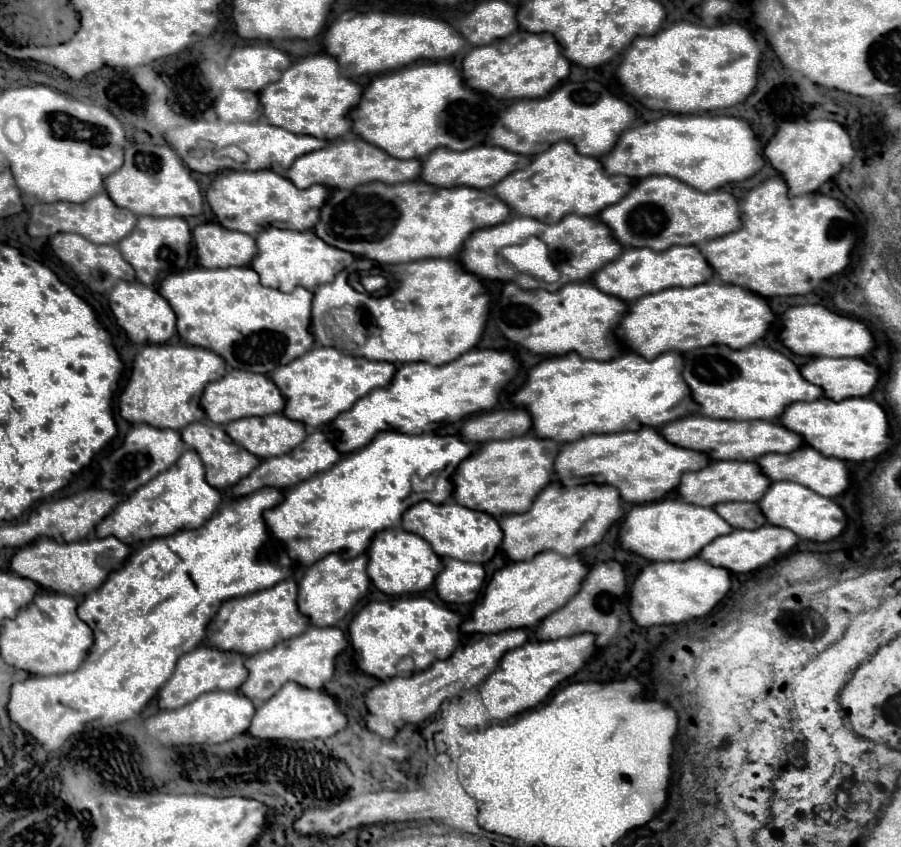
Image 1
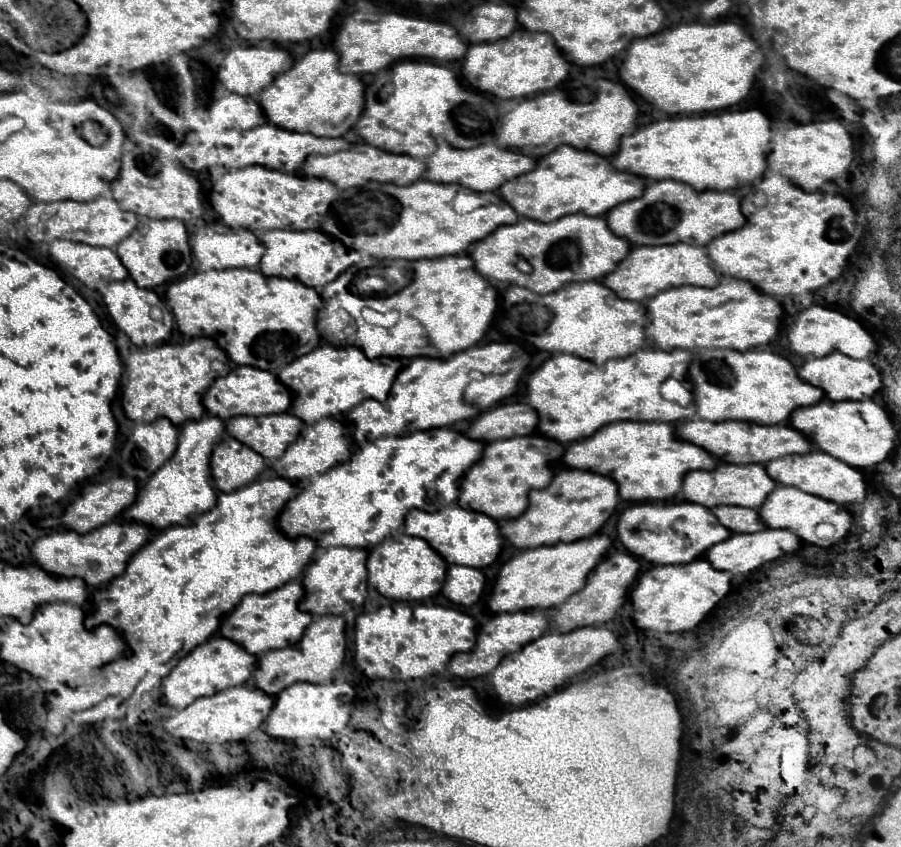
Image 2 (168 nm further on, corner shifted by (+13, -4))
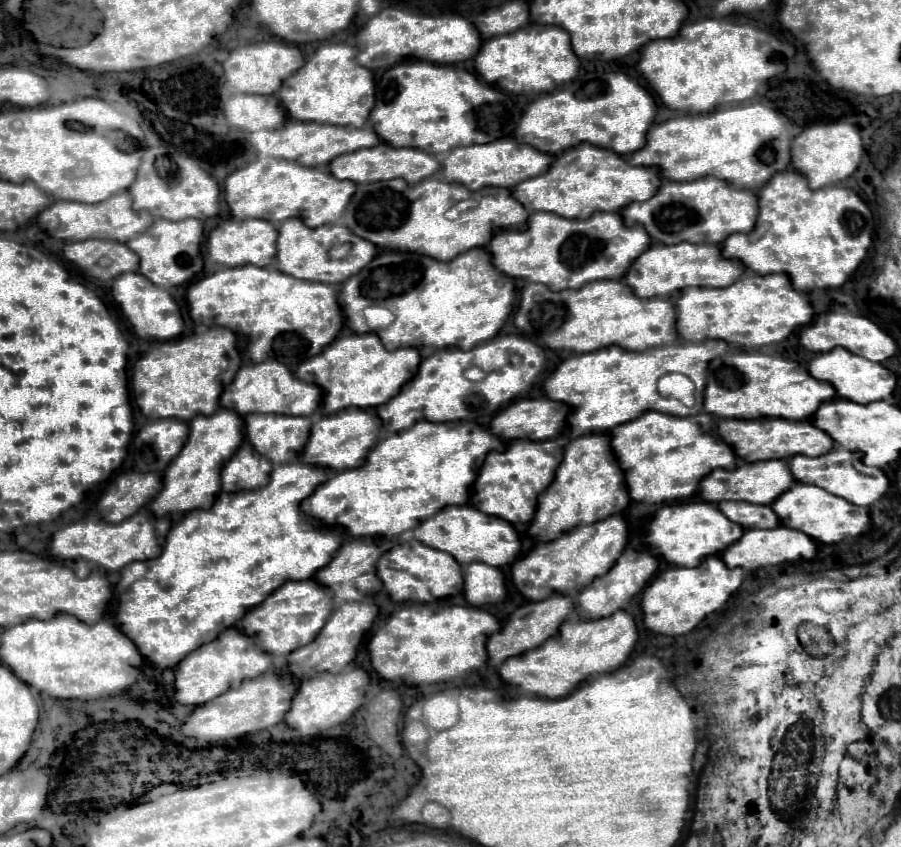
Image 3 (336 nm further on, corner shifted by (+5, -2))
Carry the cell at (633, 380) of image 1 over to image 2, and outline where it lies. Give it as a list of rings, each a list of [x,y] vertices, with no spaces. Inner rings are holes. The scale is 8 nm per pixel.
[[[641,348],[625,358],[609,360],[599,370],[593,362],[571,354],[555,354],[527,378],[527,404],[537,412],[537,430],[557,442],[575,442],[591,436],[597,428],[615,420],[657,420],[677,424],[689,418],[689,410],[667,402],[659,388],[665,380],[683,380],[689,364],[687,350],[647,350]]]

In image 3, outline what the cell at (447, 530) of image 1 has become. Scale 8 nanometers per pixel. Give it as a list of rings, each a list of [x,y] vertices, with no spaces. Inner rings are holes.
[[[467,504],[445,506],[445,510],[439,510],[433,518],[425,520],[419,528],[415,528],[413,536],[425,546],[453,554],[457,562],[461,562],[461,566],[467,566],[471,562],[485,562],[489,566],[507,566],[515,562],[521,550],[519,534],[511,522],[483,514],[481,510]]]

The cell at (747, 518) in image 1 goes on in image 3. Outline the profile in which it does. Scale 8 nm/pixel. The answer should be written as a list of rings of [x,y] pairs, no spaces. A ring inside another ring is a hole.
[[[721,502],[719,508],[729,520],[737,522],[739,526],[745,526],[745,530],[777,528],[781,524],[777,514],[769,506],[753,506],[749,502]]]

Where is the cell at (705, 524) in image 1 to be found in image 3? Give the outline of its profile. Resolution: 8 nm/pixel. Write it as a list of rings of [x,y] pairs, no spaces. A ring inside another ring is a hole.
[[[687,502],[659,508],[659,514],[645,526],[645,542],[675,566],[701,566],[705,558],[725,552],[743,536],[743,532],[743,526],[725,518],[717,504]]]

